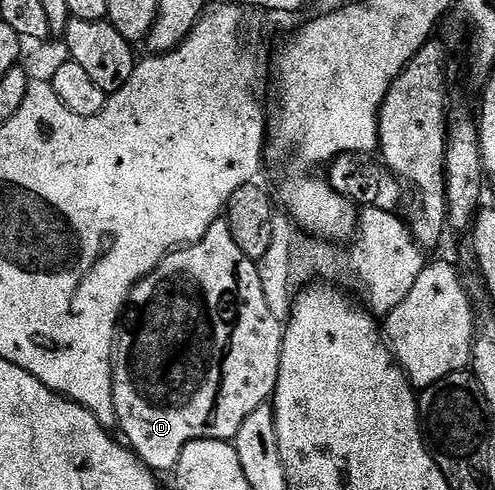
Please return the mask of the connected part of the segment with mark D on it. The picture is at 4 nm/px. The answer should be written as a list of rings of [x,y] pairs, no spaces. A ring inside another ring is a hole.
[[[220,218],[196,244],[186,248],[176,248],[159,265],[156,266],[141,282],[137,282],[131,291],[129,307],[121,320],[117,332],[115,354],[111,369],[113,370],[113,406],[119,419],[118,431],[127,435],[126,443],[132,452],[156,473],[170,473],[175,467],[177,458],[181,458],[181,450],[194,440],[226,440],[234,441],[237,430],[241,430],[241,422],[253,414],[262,404],[268,403],[275,395],[279,363],[281,362],[281,346],[283,345],[284,325],[269,310],[269,302],[265,302],[265,290],[261,290],[261,274],[256,261],[241,254],[237,242],[233,242],[233,234],[229,230],[226,219]]]

